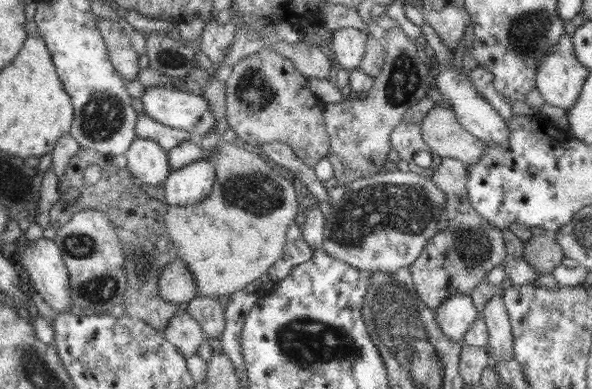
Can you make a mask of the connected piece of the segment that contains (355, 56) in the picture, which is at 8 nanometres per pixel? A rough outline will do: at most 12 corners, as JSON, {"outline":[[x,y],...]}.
{"outline":[[360,29],[333,32],[333,58],[342,69],[357,69],[367,53]]}

